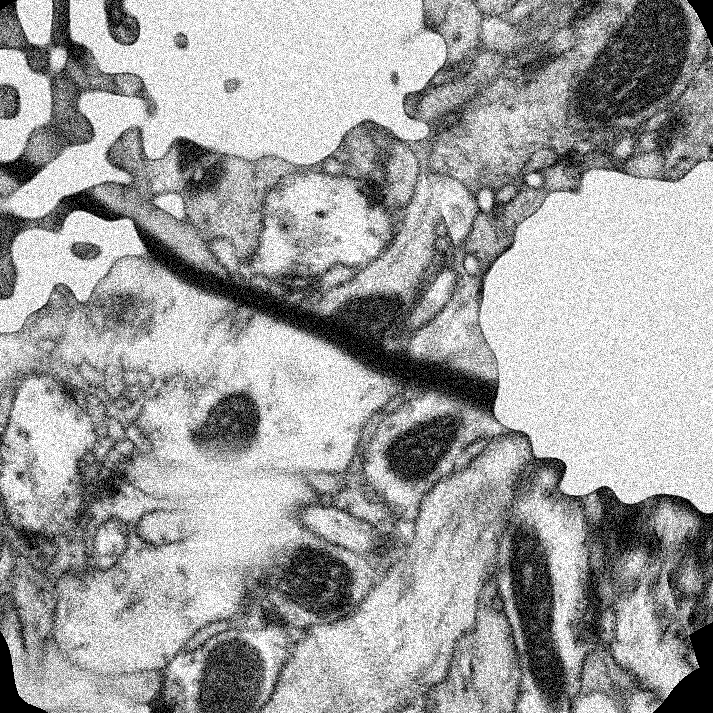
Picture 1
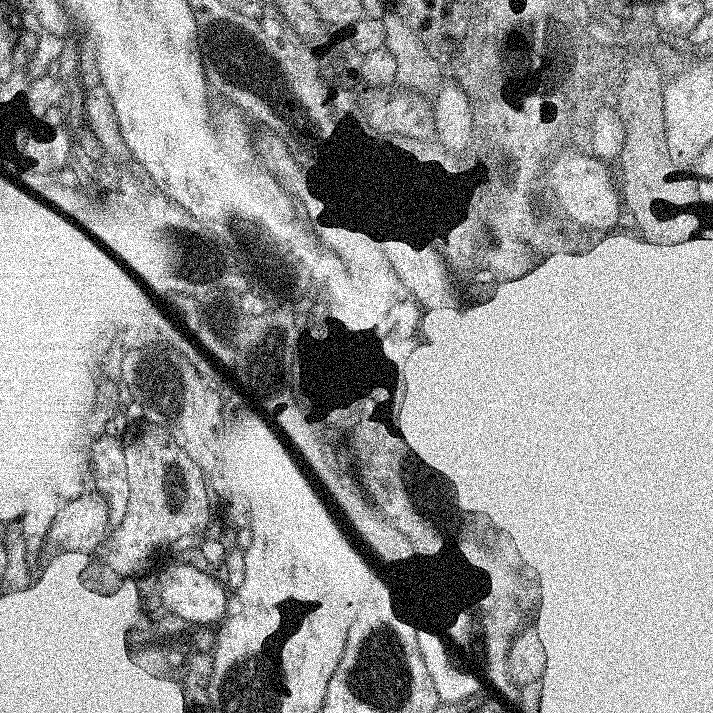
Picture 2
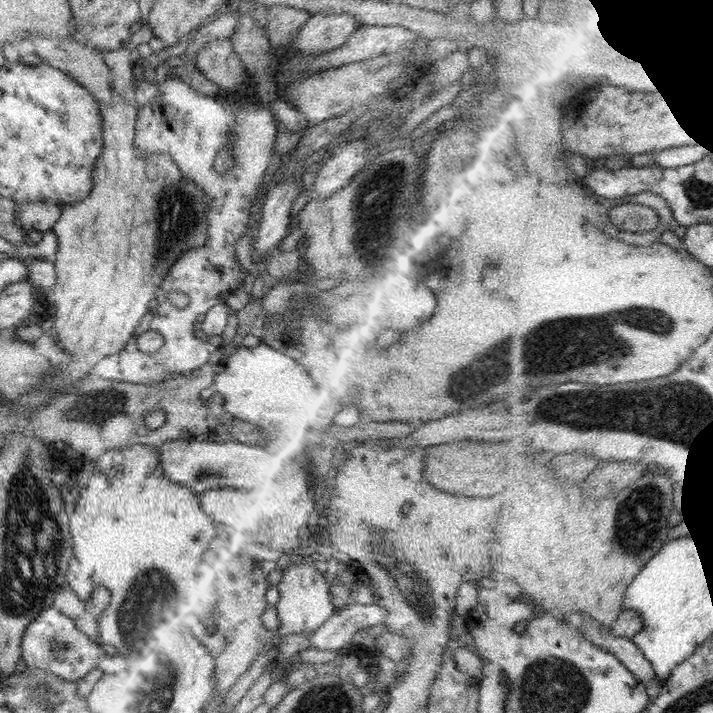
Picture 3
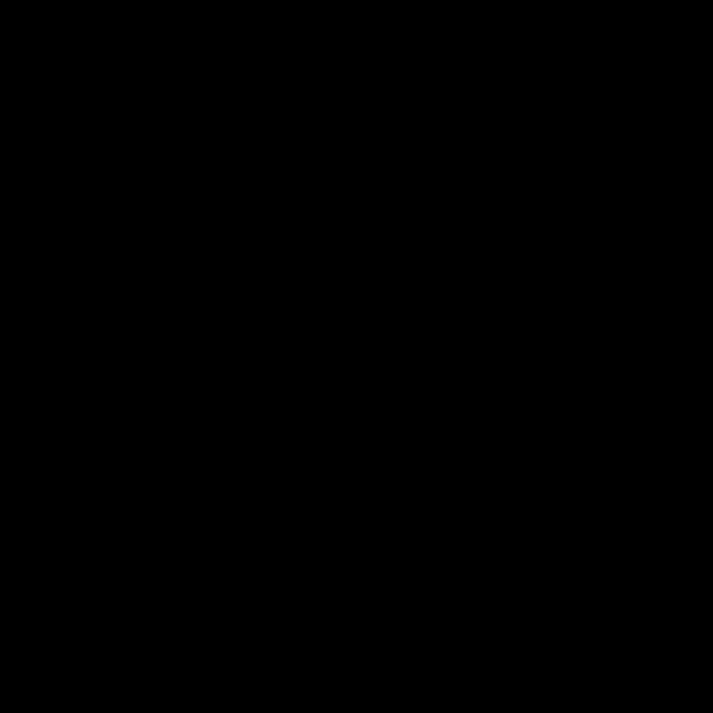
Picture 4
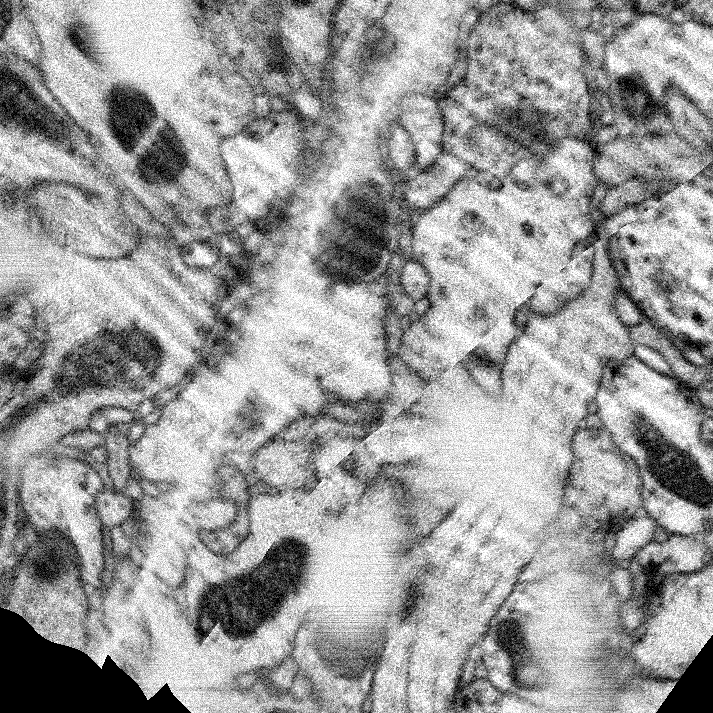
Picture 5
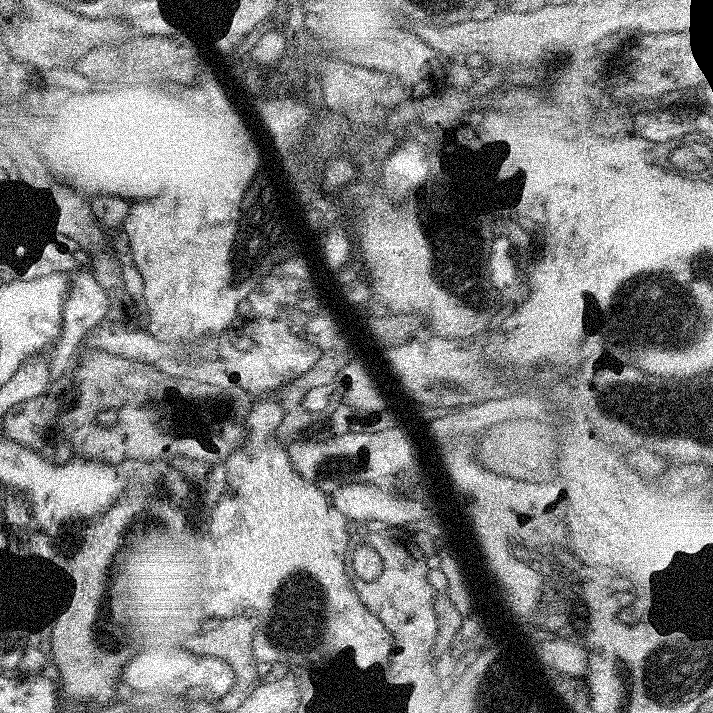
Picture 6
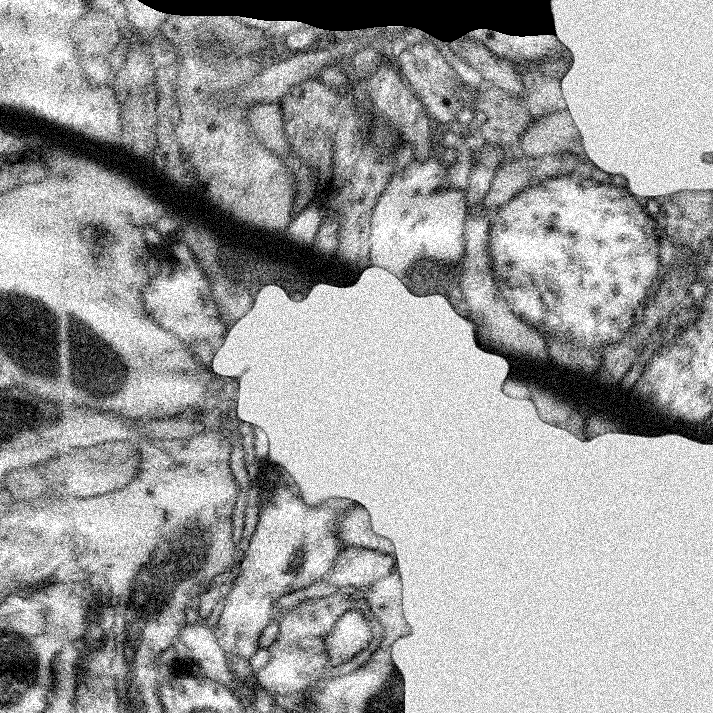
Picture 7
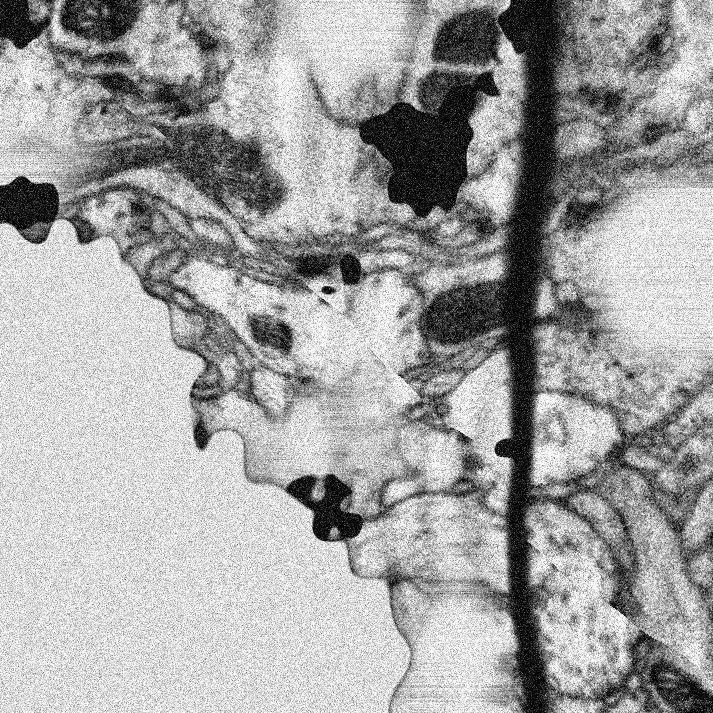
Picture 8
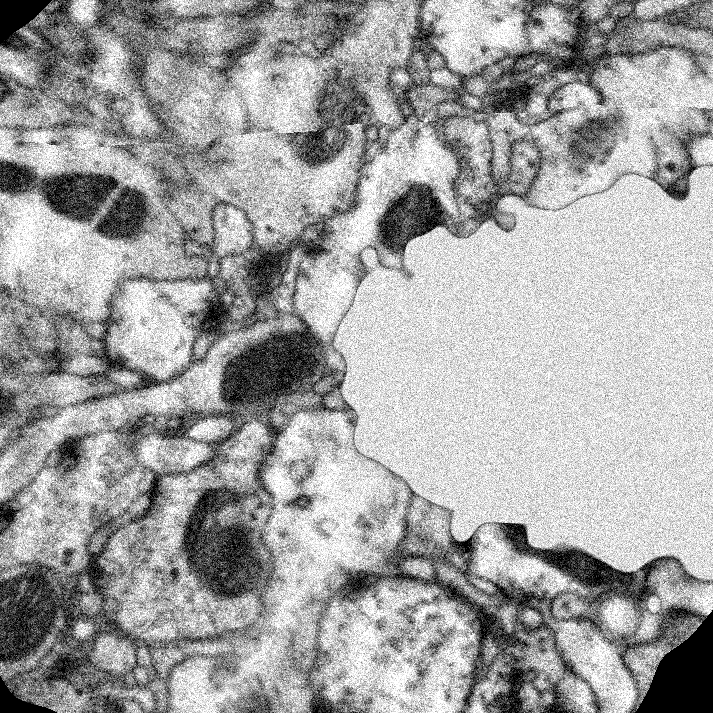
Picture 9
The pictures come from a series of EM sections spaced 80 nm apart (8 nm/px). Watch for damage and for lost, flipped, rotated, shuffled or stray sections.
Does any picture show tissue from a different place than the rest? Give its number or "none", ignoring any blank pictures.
2

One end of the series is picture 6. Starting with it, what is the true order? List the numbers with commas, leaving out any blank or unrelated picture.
6, 3, 7, 8, 5, 9, 1

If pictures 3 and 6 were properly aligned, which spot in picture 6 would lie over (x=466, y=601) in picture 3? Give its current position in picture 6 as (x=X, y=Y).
(x=563, y=594)

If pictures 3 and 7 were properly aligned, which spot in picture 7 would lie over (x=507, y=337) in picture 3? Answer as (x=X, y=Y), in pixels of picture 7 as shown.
(x=71, y=322)

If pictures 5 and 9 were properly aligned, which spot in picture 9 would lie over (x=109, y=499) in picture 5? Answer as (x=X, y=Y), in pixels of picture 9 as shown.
(x=483, y=74)

